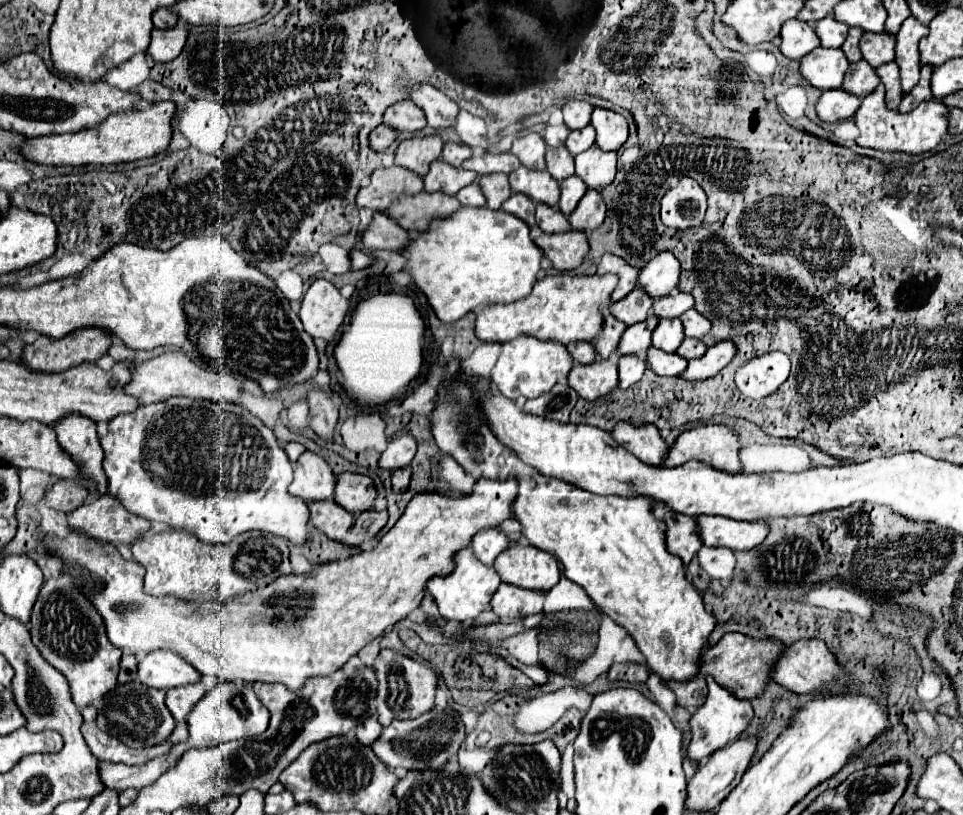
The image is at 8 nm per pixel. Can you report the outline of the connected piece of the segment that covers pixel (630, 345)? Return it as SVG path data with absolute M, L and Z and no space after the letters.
M650 316L644 322L638 322L634 326L626 328L626 334L622 336L622 342L618 344L620 354L640 354L650 348L652 342L652 332L658 324L658 316Z

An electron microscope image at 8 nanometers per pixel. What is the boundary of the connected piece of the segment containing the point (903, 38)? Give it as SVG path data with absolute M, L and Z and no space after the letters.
M914 16L906 18L904 24L900 26L898 34L896 34L896 62L900 66L900 78L902 78L904 94L910 92L918 84L918 78L920 78L920 50L918 50L918 44L920 44L922 36L926 36L926 34L928 34L928 26L918 22Z

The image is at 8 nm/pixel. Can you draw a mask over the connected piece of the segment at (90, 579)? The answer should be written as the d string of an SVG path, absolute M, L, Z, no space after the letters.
M478 480L472 494L464 498L448 498L436 492L416 494L400 520L382 536L378 546L372 550L354 554L344 562L328 562L322 570L322 578L308 576L308 584L292 592L292 602L306 598L304 606L290 606L286 612L276 616L276 606L272 604L278 594L266 596L264 600L254 600L250 604L236 604L234 610L218 610L214 614L192 612L186 602L176 598L156 598L144 592L144 566L136 560L126 560L118 548L110 542L98 542L82 534L80 530L70 530L62 540L50 540L50 552L62 560L62 572L74 576L74 584L80 592L94 604L98 614L106 624L110 642L136 656L146 656L154 650L172 650L182 658L194 658L194 668L198 672L212 672L212 676L230 682L280 682L290 690L298 690L306 684L310 676L332 674L348 658L358 654L366 644L378 638L388 626L402 620L406 614L420 606L424 596L426 580L432 576L448 574L452 566L452 556L460 548L470 544L470 538L484 530L494 528L512 516L510 502L516 496L516 480L506 482Z

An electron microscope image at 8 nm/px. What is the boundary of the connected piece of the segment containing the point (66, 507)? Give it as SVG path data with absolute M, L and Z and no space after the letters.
M58 480L46 496L50 508L58 512L72 512L84 504L88 490L76 480Z

